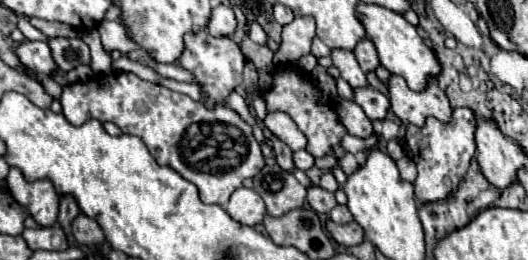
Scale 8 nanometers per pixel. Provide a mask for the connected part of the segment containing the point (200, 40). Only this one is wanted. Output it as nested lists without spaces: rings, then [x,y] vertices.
[[[208,32],[186,34],[184,42],[186,42],[186,50],[180,58],[180,66],[190,70],[200,82],[200,88],[208,96],[206,106],[210,108],[218,106],[238,84],[242,84],[242,68],[246,64],[244,54],[240,52],[238,44],[232,38],[214,38]]]

